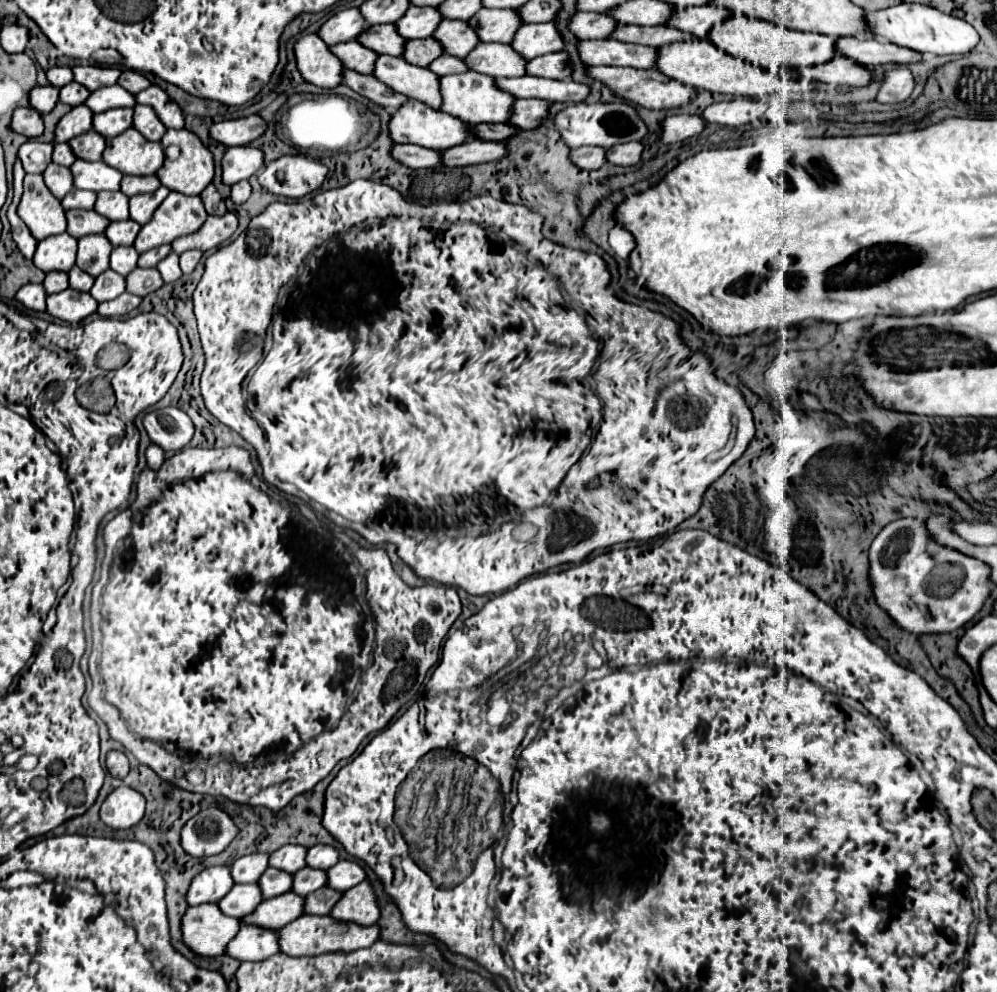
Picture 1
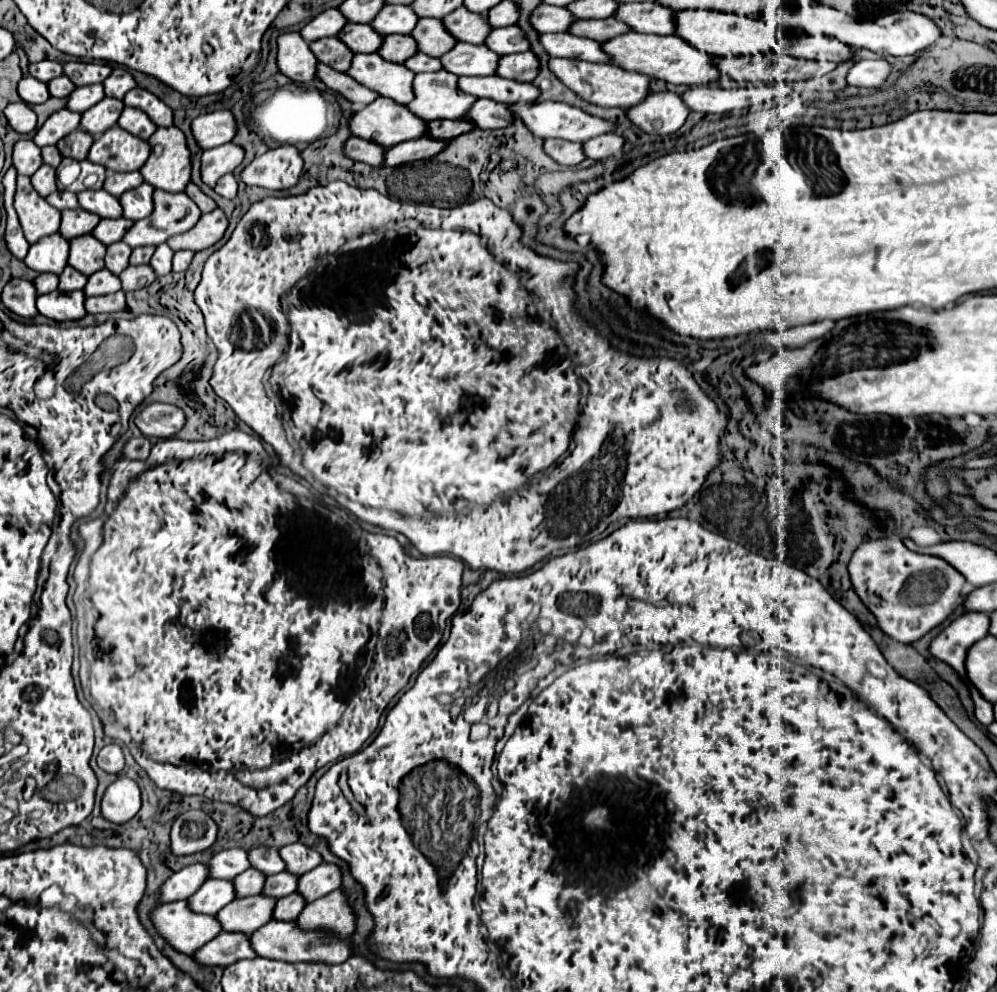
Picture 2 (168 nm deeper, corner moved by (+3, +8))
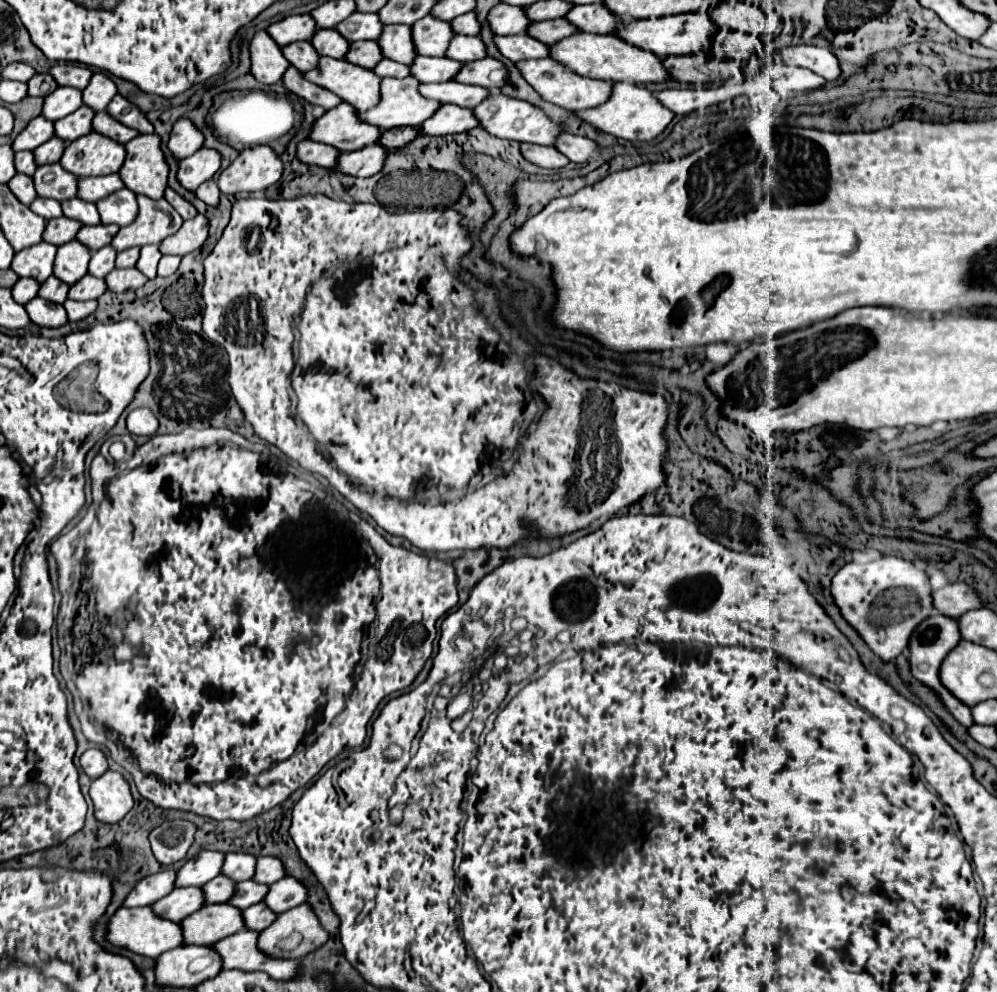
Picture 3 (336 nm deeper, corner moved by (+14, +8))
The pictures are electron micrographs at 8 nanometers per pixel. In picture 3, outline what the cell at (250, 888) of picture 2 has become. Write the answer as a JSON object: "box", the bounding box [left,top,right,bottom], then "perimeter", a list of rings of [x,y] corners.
{"box":[202,876,234,904],"perimeter":[[[216,876],[212,878],[210,882],[206,882],[202,886],[204,890],[204,904],[220,904],[220,902],[226,902],[232,894],[234,894],[234,882],[226,876]]]}

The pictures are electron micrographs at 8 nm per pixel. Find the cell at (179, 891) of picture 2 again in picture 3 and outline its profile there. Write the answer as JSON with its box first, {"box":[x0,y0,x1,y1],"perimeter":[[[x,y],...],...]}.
{"box":[124,870,176,908],"perimeter":[[[162,870],[158,874],[152,876],[144,876],[132,890],[130,894],[124,898],[126,908],[134,908],[134,906],[150,906],[154,904],[158,898],[170,894],[170,890],[174,888],[174,880],[176,880],[176,872],[174,870]]]}

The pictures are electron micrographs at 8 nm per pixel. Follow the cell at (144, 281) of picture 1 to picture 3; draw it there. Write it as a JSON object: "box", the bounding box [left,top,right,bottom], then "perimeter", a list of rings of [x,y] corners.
{"box":[104,268,148,293],"perimeter":[[[114,268],[104,280],[108,284],[108,290],[116,293],[136,290],[136,288],[140,288],[140,286],[144,286],[148,282],[148,278],[136,268],[128,268],[128,270]]]}

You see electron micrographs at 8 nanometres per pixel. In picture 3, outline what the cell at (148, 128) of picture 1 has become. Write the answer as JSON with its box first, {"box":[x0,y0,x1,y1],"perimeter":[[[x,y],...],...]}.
{"box":[92,112,138,144],"perimeter":[[[96,112],[94,114],[92,130],[98,132],[98,134],[102,134],[102,136],[108,136],[108,138],[116,140],[118,144],[126,144],[128,140],[132,140],[134,136],[138,136],[136,130],[132,130],[128,126],[122,126],[118,120],[110,118],[108,112]]]}

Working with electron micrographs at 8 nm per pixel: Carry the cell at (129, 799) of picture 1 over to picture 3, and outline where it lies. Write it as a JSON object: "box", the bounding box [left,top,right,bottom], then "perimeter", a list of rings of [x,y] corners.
{"box":[90,770,134,824],"perimeter":[[[108,770],[92,782],[90,798],[94,802],[96,818],[104,824],[120,822],[134,804],[128,782],[120,772],[112,770]]]}

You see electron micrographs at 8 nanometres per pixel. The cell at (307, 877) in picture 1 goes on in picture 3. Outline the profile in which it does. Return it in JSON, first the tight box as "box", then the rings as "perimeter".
{"box":[228,882,268,910],"perimeter":[[[238,882],[236,884],[236,894],[232,894],[232,898],[228,902],[232,902],[232,906],[240,908],[240,910],[246,910],[248,906],[256,904],[256,902],[262,902],[264,894],[268,892],[268,886],[262,886],[262,884],[256,884],[256,882]]]}

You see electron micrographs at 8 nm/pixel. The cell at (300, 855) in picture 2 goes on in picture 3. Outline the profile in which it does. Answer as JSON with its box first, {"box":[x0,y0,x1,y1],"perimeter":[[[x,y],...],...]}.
{"box":[252,856,284,886],"perimeter":[[[262,856],[262,858],[256,860],[256,874],[252,876],[254,882],[270,886],[270,884],[278,882],[280,878],[284,878],[284,866],[278,858]]]}

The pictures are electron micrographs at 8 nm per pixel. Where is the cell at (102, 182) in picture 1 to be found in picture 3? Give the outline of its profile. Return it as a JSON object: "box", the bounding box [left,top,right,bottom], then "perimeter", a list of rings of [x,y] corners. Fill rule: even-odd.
{"box":[34,164,76,202],"perimeter":[[[60,164],[50,166],[38,166],[34,178],[34,186],[40,198],[54,198],[58,202],[64,202],[68,198],[76,196],[76,176],[66,172]],[[46,174],[54,174],[52,182],[44,182]]]}

